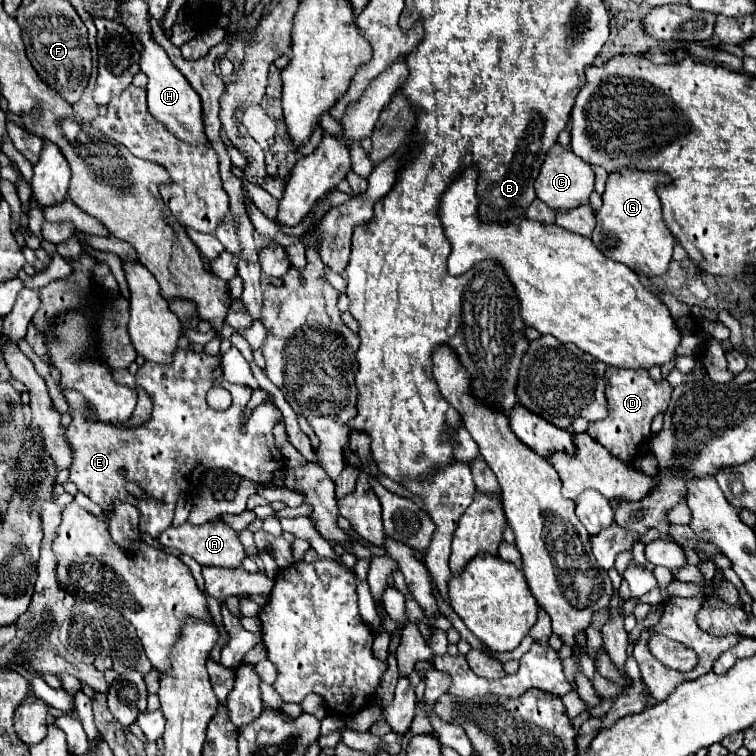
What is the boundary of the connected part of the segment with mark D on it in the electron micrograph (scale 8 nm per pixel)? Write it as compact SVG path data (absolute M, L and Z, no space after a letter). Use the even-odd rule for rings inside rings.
M612 369L604 373L606 379L606 399L608 399L608 417L596 423L590 423L588 435L596 439L612 457L630 463L638 455L638 445L644 439L650 439L650 423L658 413L664 413L670 401L672 387L666 379L654 381L646 369Z

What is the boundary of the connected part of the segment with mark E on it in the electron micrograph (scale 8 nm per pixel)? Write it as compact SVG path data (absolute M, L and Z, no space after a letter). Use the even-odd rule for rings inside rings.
M178 349L174 353L172 365L158 365L146 361L138 375L130 375L128 369L114 373L114 379L128 387L144 387L152 401L152 419L136 429L100 425L100 421L90 421L86 417L86 405L82 405L82 393L64 391L70 405L72 423L64 431L64 439L72 449L70 479L76 483L78 491L86 493L102 509L112 501L120 499L132 503L140 511L140 531L158 537L164 527L172 523L174 505L180 495L190 495L194 483L214 467L230 469L240 477L268 485L274 471L284 469L282 449L276 447L274 425L282 423L282 413L274 403L262 403L254 407L248 423L248 431L242 433L240 421L246 403L250 401L252 387L228 383L222 373L220 355L196 353L192 349ZM222 385L232 393L232 407L226 411L214 411L206 403L206 393L210 387ZM126 481L136 481L150 495L148 501L138 501L126 491Z

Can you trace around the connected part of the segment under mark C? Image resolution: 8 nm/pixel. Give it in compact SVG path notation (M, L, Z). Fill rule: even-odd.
M556 143L548 151L548 157L546 157L534 185L536 185L536 197L542 199L554 211L572 209L572 207L588 203L588 197L594 191L594 171L588 163L580 161L580 157L576 157L570 147L562 147L560 143Z

